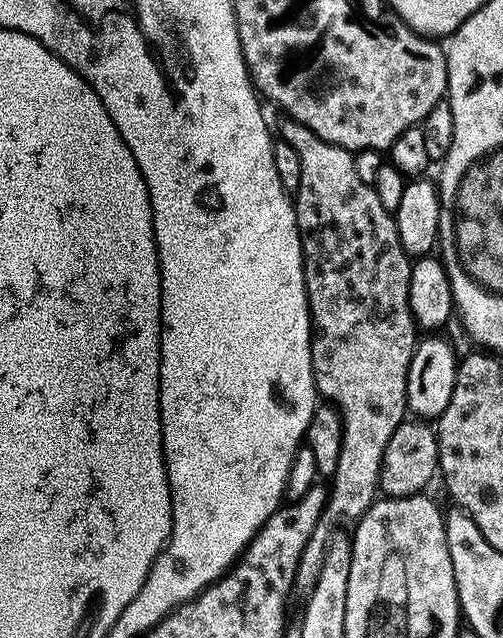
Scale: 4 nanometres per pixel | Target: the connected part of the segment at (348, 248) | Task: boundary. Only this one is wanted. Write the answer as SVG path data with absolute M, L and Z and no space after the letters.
M285 118L282 121L281 133L279 133L280 139L285 140L288 146L291 146L292 150L295 150L295 153L298 154L300 169L302 170L302 174L299 177L299 186L295 193L295 199L297 199L297 204L295 200L295 215L297 218L297 230L301 234L301 250L305 253L305 289L309 299L309 314L313 334L313 377L315 378L315 386L318 393L328 403L336 407L341 414L341 421L343 422L343 450L339 450L339 466L333 471L331 477L333 489L331 487L328 489L327 503L323 514L319 518L319 522L315 526L315 530L299 558L299 566L295 570L293 591L298 597L301 595L301 598L306 598L313 592L313 587L319 579L319 572L323 567L324 554L328 550L329 541L334 533L342 527L340 524L344 520L350 520L350 522L360 520L365 515L365 511L372 506L374 500L378 499L379 485L381 483L381 463L383 462L383 454L387 450L387 442L391 442L391 434L395 434L395 430L407 416L408 367L411 366L413 352L416 351L419 343L419 335L417 336L419 327L416 320L413 319L408 302L408 288L412 278L413 264L410 256L401 249L399 230L397 229L394 213L385 209L383 202L379 202L379 194L375 194L373 185L364 184L359 178L359 174L355 174L354 153L350 152L348 148L340 148L323 138L319 138L319 134L315 134L310 128L299 123L298 120Z

